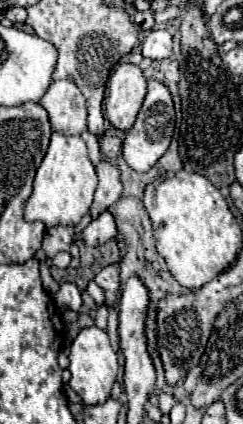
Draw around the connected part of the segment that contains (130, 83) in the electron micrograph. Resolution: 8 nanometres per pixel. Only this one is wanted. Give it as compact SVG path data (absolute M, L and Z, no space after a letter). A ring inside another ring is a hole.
M120 62L108 80L104 98L104 116L122 132L128 132L140 112L146 96L146 78L130 62Z

